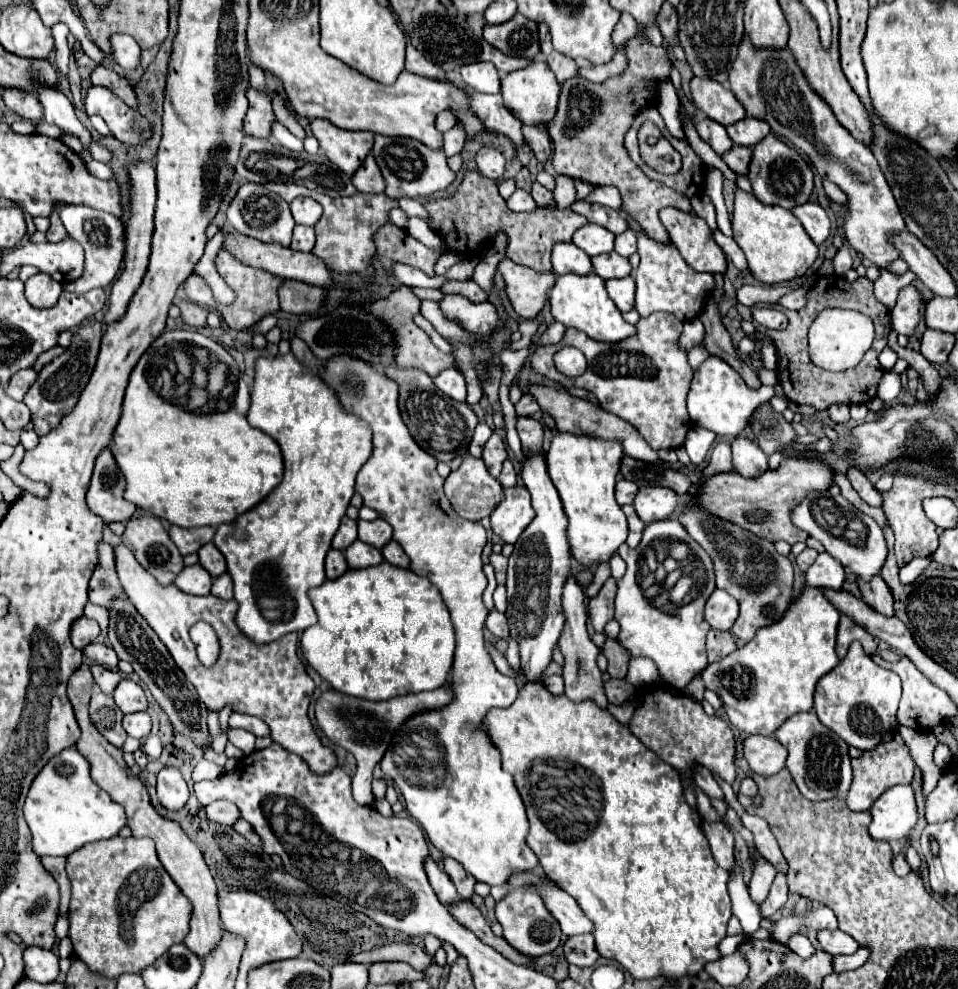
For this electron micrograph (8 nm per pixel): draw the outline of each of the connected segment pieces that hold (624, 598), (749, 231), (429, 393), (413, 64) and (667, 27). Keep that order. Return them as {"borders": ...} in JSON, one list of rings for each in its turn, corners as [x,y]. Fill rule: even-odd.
{"borders":[[[[673,518],[647,524],[643,530],[643,540],[637,548],[631,550],[627,544],[619,546],[619,556],[627,562],[627,572],[617,582],[619,588],[615,596],[615,620],[621,624],[617,640],[623,648],[631,652],[631,656],[651,658],[657,664],[663,680],[677,690],[683,690],[691,682],[691,678],[707,666],[705,636],[709,632],[709,624],[703,618],[703,604],[715,590],[715,578],[711,570],[711,560],[697,560],[697,564],[691,566],[697,568],[693,576],[703,576],[703,584],[699,584],[699,596],[695,596],[693,592],[693,598],[689,602],[675,604],[663,582],[657,582],[655,578],[655,566],[661,564],[661,542],[655,540],[663,538],[691,542],[691,548],[695,550],[695,542]]],[[[735,192],[735,210],[731,224],[733,240],[745,252],[749,272],[763,284],[779,284],[799,278],[813,266],[817,258],[817,246],[805,234],[801,222],[797,222],[791,210],[785,210],[781,206],[767,206],[749,192]]],[[[389,366],[385,370],[385,374],[389,378],[393,378],[395,382],[399,382],[399,410],[401,410],[401,418],[407,424],[411,436],[415,438],[415,442],[427,450],[429,454],[433,454],[437,460],[441,462],[451,462],[457,456],[463,456],[463,452],[467,454],[467,446],[473,438],[475,426],[477,426],[477,416],[475,412],[469,408],[467,402],[455,402],[453,398],[441,394],[431,376],[425,374],[423,370],[417,368],[407,368],[407,372],[399,370],[397,366]]],[[[407,34],[407,60],[405,60],[405,70],[411,72],[411,74],[429,78],[429,80],[437,80],[437,82],[445,82],[445,80],[447,80],[447,74],[445,74],[439,66],[435,66],[433,62],[429,62],[429,60],[413,46],[409,34]]],[[[663,2],[659,14],[657,14],[657,24],[659,30],[663,34],[665,40],[675,42],[675,34],[677,34],[677,12],[669,2]]]]}

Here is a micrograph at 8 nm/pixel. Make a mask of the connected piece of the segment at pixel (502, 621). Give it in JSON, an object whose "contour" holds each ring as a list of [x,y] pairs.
{"contour":[[[493,608],[485,620],[485,628],[495,634],[497,638],[509,638],[509,626],[505,614],[501,614],[497,608]]]}

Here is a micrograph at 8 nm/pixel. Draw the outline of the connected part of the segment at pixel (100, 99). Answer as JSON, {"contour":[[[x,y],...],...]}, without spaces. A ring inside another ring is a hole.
{"contour":[[[91,86],[85,96],[85,112],[99,114],[105,124],[111,128],[111,134],[125,144],[141,144],[151,136],[147,120],[125,106],[117,96],[111,94],[105,86]]]}

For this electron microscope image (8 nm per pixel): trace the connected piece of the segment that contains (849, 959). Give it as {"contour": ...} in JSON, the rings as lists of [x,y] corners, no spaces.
{"contour":[[[861,946],[855,954],[849,956],[835,956],[833,964],[835,964],[835,972],[845,972],[845,970],[855,970],[861,964],[865,964],[865,960],[869,958],[871,950],[867,946]]]}

